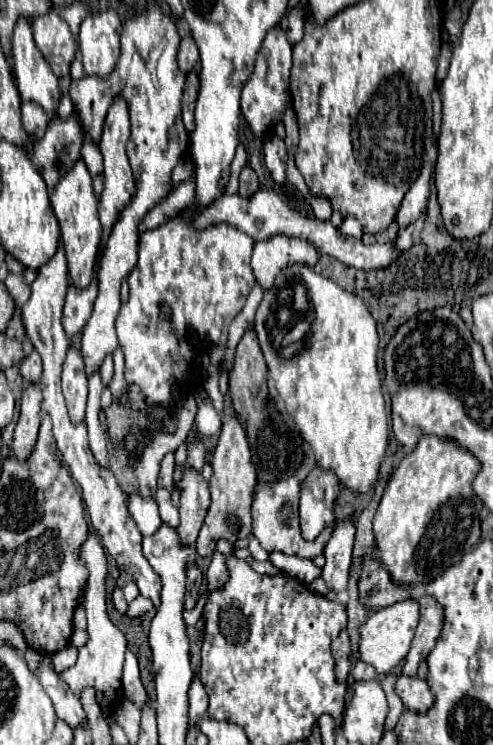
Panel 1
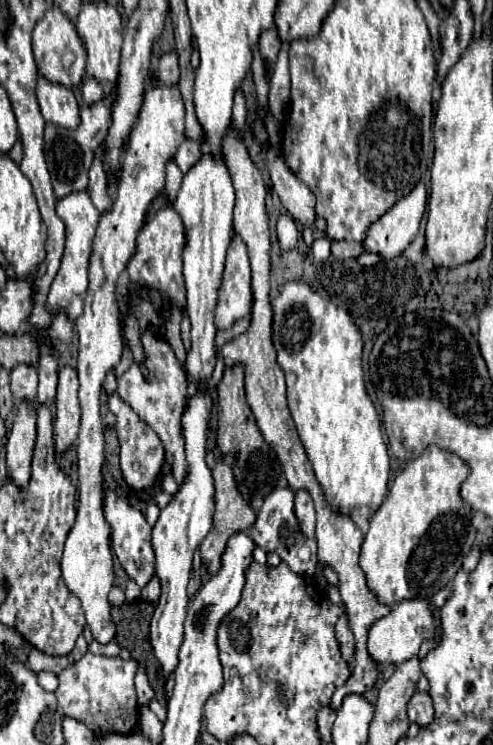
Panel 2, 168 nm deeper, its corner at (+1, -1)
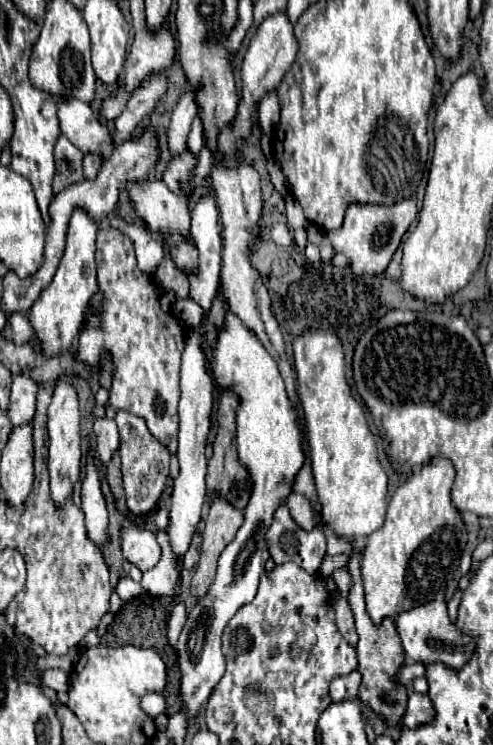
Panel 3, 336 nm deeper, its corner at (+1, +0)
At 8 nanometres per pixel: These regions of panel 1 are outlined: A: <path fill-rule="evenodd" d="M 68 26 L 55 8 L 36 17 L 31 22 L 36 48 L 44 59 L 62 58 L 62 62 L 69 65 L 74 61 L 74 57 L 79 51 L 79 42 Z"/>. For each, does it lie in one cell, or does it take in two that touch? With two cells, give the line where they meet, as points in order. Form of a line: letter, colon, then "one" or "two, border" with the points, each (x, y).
A: one

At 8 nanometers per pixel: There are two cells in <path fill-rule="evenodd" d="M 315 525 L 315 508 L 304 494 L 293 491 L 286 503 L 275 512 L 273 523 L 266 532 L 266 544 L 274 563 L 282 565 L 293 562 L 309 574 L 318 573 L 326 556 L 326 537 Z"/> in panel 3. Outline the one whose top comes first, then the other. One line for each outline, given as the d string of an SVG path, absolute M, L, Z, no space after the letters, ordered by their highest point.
M293 491L289 499L286 500L286 505L293 520L300 528L306 531L315 529L315 508L304 494L298 494Z
M286 503L279 506L275 512L273 523L266 532L266 544L269 554L276 565L293 562L309 574L318 573L319 566L321 566L324 556L326 556L325 538L324 532L320 529L315 528L311 531L306 531L300 528L295 520L293 520Z

